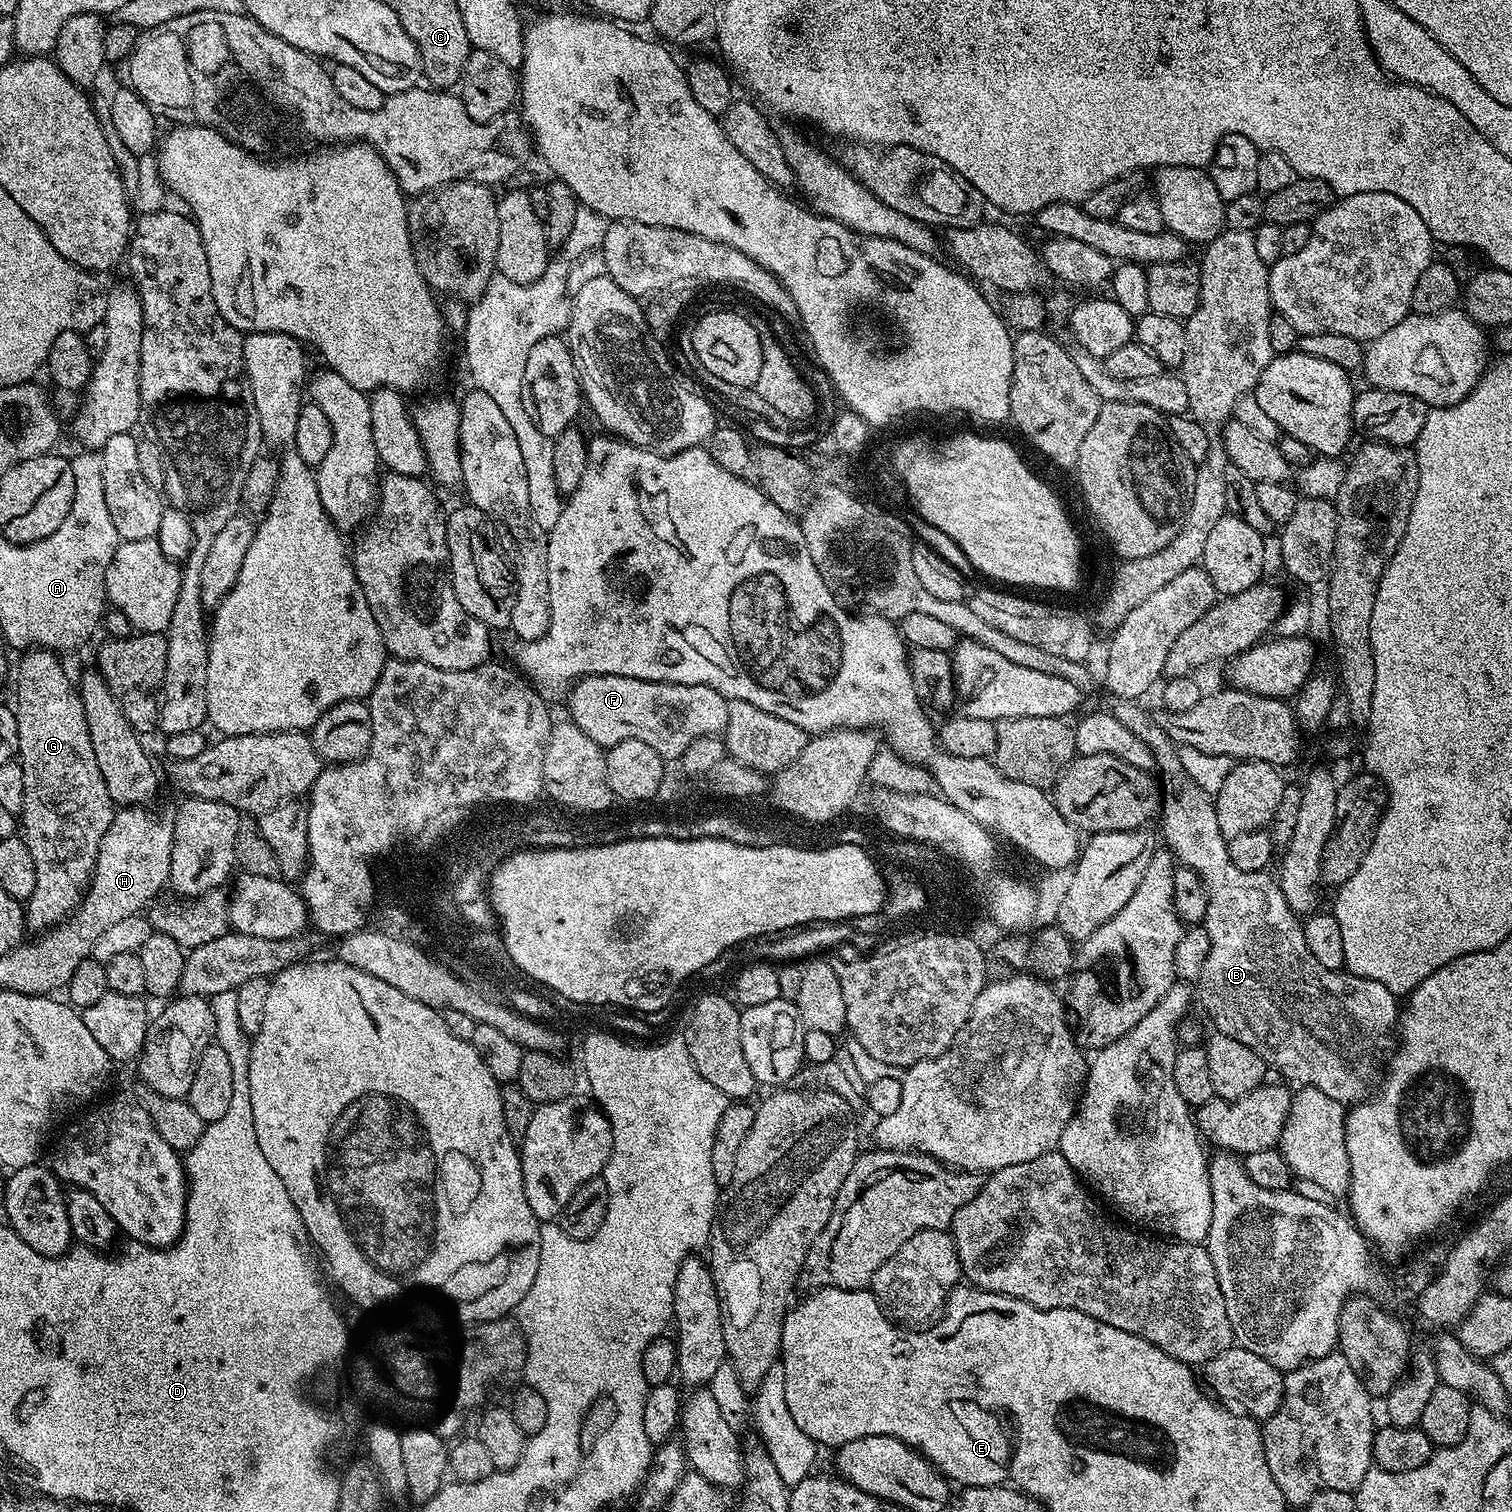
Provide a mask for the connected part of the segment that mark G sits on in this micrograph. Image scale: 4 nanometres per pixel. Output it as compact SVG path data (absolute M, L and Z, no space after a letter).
M38 647L25 651L21 656L24 657L20 660L20 669L14 672L14 711L18 718L18 762L22 766L22 779L26 781L26 802L20 811L18 824L26 846L30 846L34 870L38 870L34 894L30 894L26 902L26 924L29 929L47 930L68 919L84 899L92 871L96 869L100 843L112 821L114 803L95 762L82 698L73 678L71 680L67 670L60 665L61 657L49 649Z

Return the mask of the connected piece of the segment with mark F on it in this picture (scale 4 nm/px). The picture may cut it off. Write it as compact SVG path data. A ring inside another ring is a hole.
M585 676L575 681L574 687L566 697L567 715L572 723L594 738L599 748L613 748L618 742L641 740L646 742L666 762L679 761L680 755L694 742L703 736L720 736L726 726L728 717L728 700L705 684L667 684L653 680L639 680L625 676Z

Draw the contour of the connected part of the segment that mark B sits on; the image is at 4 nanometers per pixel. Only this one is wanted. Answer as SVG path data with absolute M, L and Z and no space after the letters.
M1116 700L1113 705L1110 708L1112 716L1118 718L1126 730L1138 734L1152 752L1154 768L1162 785L1162 811L1158 824L1164 827L1167 851L1183 867L1198 874L1208 895L1202 927L1210 938L1210 954L1202 965L1200 979L1195 981L1194 992L1198 1004L1212 1019L1211 1027L1250 1046L1271 1071L1273 1068L1281 1072L1285 1081L1293 1080L1296 1086L1317 1087L1327 1097L1345 1106L1365 1099L1369 1095L1368 1083L1380 1068L1380 1052L1387 1053L1394 1044L1394 1033L1398 1028L1397 996L1382 986L1382 982L1355 976L1347 970L1327 968L1310 954L1301 917L1290 910L1279 883L1273 877L1271 880L1267 871L1238 870L1238 866L1230 862L1228 841L1222 830L1218 830L1213 797L1204 792L1191 771L1188 773L1184 769L1184 760L1176 753L1179 752L1177 745L1160 729L1150 712L1148 716L1146 709L1139 708L1141 705L1137 701Z

